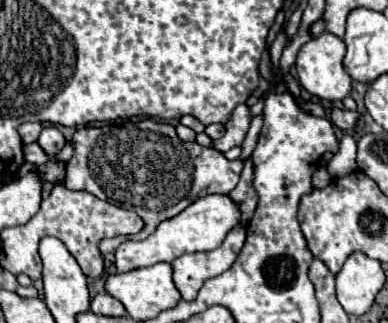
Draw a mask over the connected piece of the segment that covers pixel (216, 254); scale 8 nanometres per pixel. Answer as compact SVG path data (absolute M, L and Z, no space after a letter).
M242 224L234 226L222 246L210 252L194 252L184 254L172 262L174 268L174 284L180 290L184 300L194 300L200 286L220 272L228 270L236 256L240 254L240 248L246 240L246 228Z

